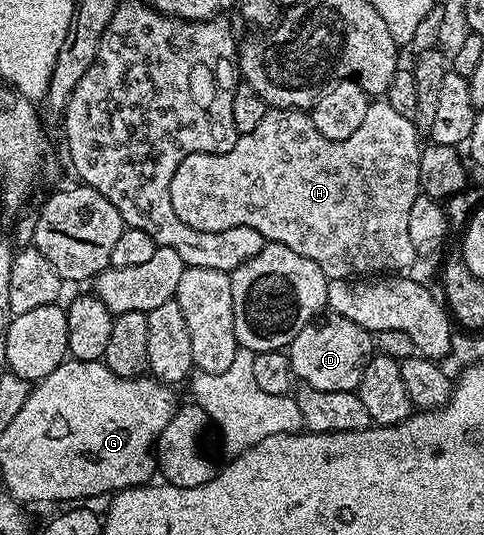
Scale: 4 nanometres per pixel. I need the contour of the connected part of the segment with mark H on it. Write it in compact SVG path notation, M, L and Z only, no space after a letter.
M386 101L368 102L365 121L357 128L353 137L345 137L345 141L329 141L329 137L323 137L317 131L317 125L313 125L310 114L303 109L268 109L265 117L261 117L261 125L253 129L253 133L240 135L237 145L229 149L229 153L210 155L202 151L193 153L177 165L177 173L173 173L171 182L171 200L173 209L185 225L189 225L198 231L224 231L234 227L248 227L257 229L257 233L266 242L280 243L295 253L301 253L303 257L309 257L321 265L321 273L327 275L328 280L354 279L356 277L371 277L376 273L403 273L411 262L417 259L413 249L413 240L409 238L409 209L413 209L413 201L421 194L419 186L419 154L421 142L419 143L420 128L414 122L401 113L395 112L393 105Z

